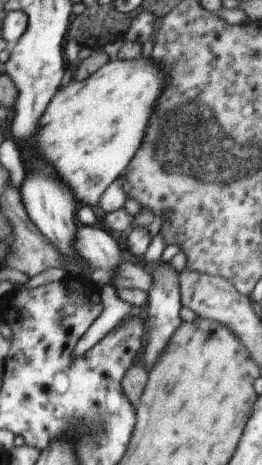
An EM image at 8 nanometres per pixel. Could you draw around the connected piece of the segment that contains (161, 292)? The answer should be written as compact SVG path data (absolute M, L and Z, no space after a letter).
M162 262L159 266L155 267L152 271L152 288L148 290L148 333L144 343L142 353L138 356L138 364L141 361L144 364L144 368L150 371L154 368L154 364L158 362L158 358L162 356L164 348L168 346L170 338L178 326L183 322L180 318L180 310L182 310L182 303L180 302L180 291L179 291L179 272L169 262Z

